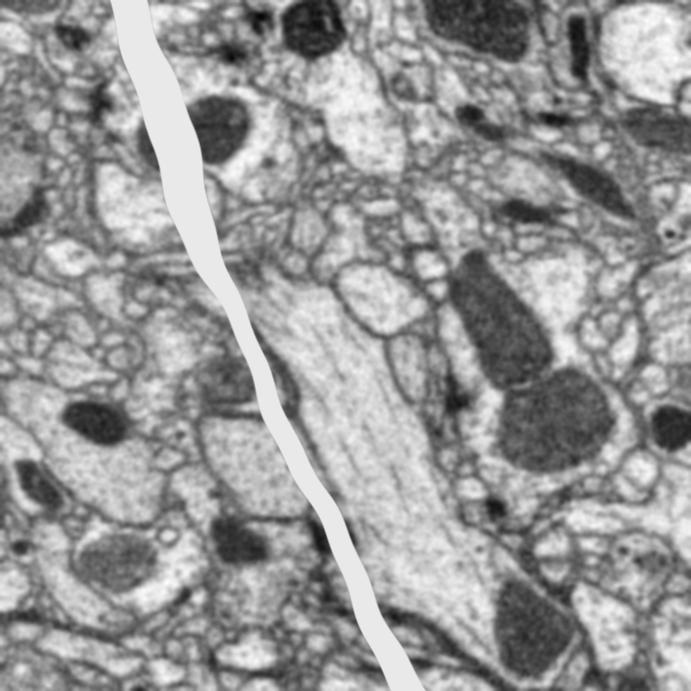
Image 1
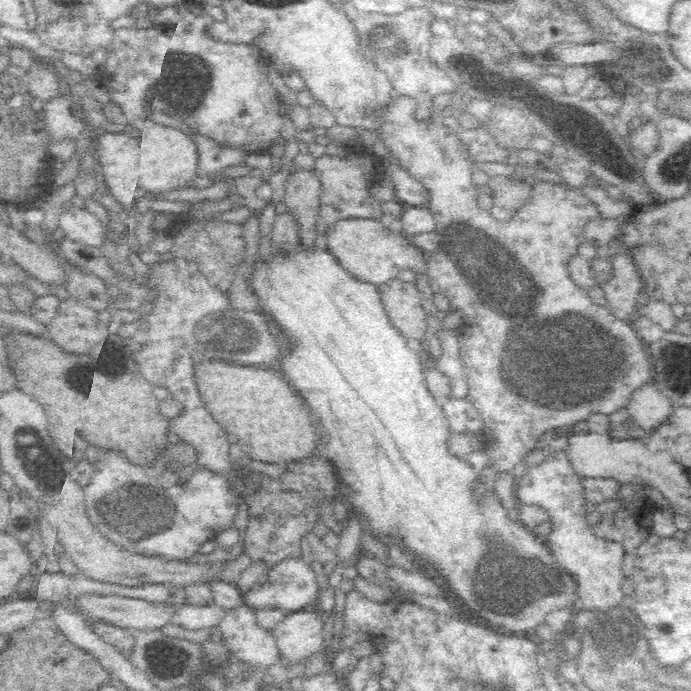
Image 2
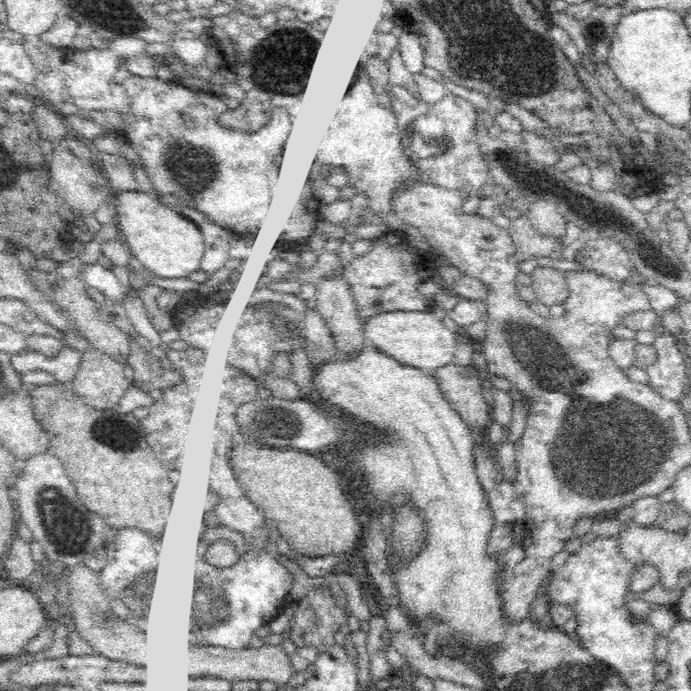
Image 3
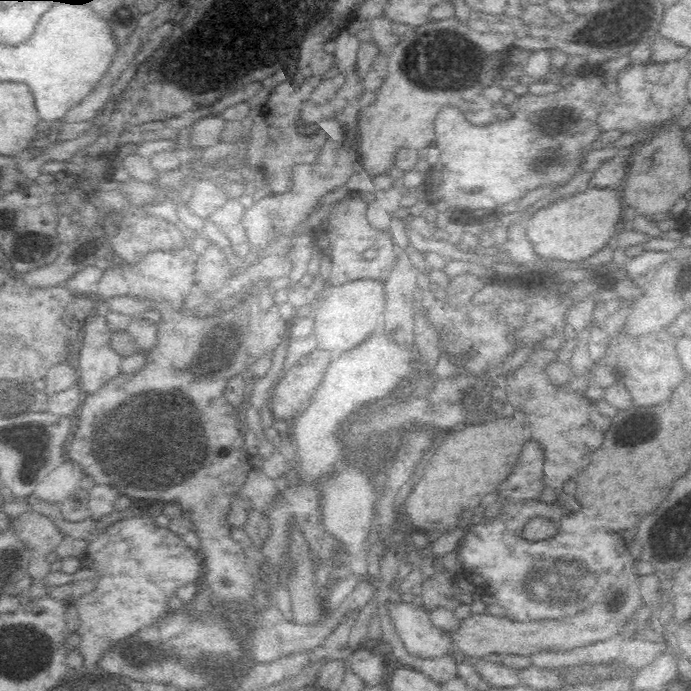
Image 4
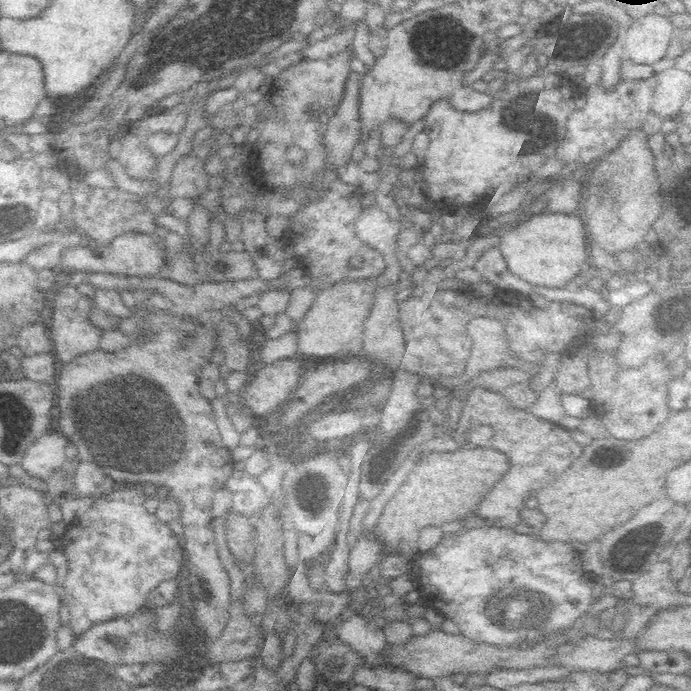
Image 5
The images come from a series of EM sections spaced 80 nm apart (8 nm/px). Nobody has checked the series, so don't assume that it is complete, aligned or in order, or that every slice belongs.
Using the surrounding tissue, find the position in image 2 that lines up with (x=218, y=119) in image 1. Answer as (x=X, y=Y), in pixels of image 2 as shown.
(x=184, y=71)

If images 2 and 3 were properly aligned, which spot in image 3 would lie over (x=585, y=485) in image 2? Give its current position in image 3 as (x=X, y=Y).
(x=619, y=576)

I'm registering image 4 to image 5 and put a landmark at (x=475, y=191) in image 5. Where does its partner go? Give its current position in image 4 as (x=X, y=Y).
(x=489, y=197)

